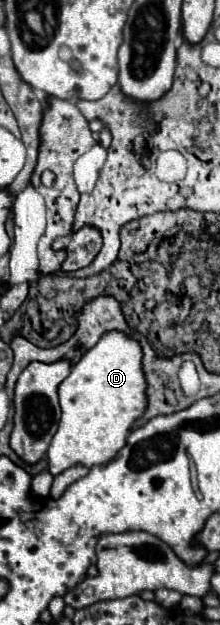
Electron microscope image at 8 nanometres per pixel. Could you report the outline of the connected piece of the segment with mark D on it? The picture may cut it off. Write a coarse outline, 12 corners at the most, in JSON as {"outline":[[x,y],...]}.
{"outline":[[107,332],[59,386],[53,476],[105,464],[145,412],[141,346]]}

